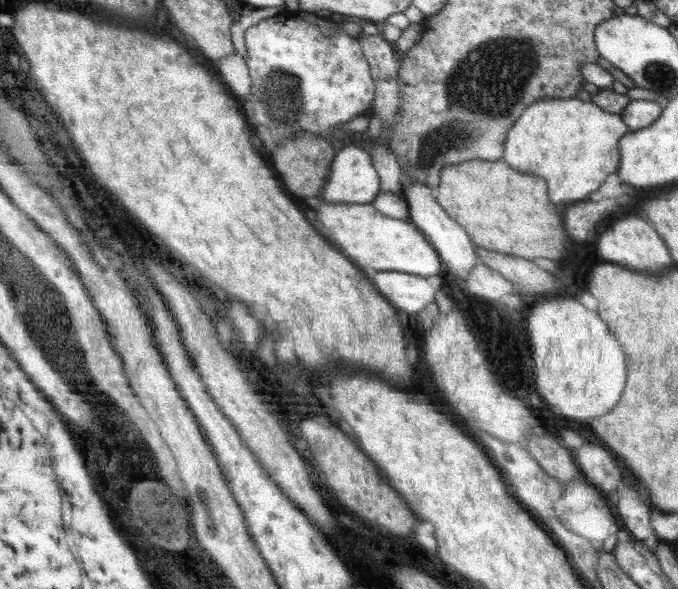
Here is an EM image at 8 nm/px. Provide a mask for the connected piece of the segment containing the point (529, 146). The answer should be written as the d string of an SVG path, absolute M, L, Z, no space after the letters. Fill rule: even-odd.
M570 97L569 99L540 99L537 100L536 103L531 104L530 108L526 108L526 112L522 112L522 120L518 120L518 124L514 124L514 126L510 127L510 134L508 134L505 140L504 161L510 166L514 166L518 172L544 177L548 182L548 186L550 186L550 188L548 188L549 196L552 198L554 204L568 206L568 202L588 200L590 194L600 188L600 184L606 180L608 174L619 170L621 163L621 152L619 151L620 140L623 138L624 134L628 134L629 131L629 125L622 120L620 115L606 112L593 101L585 102L577 97Z

